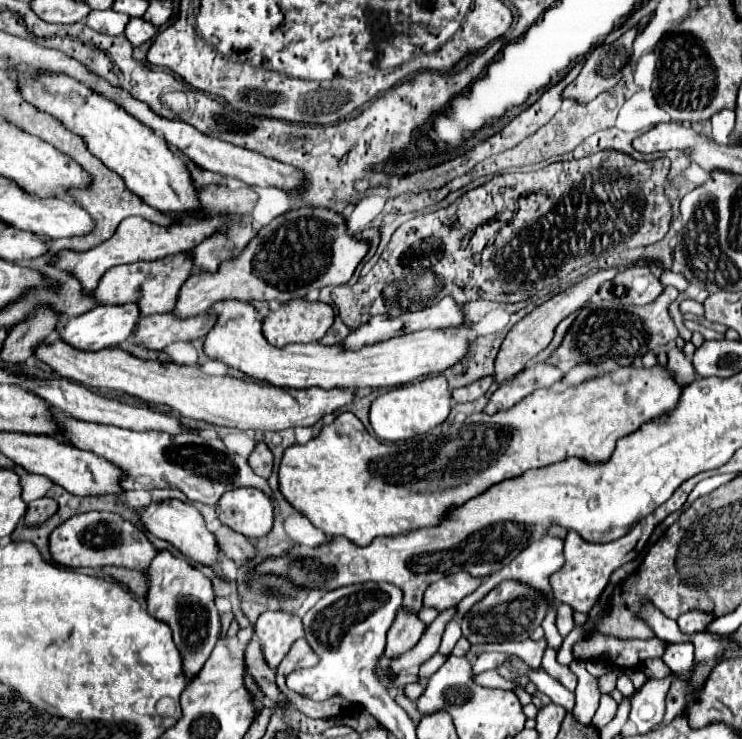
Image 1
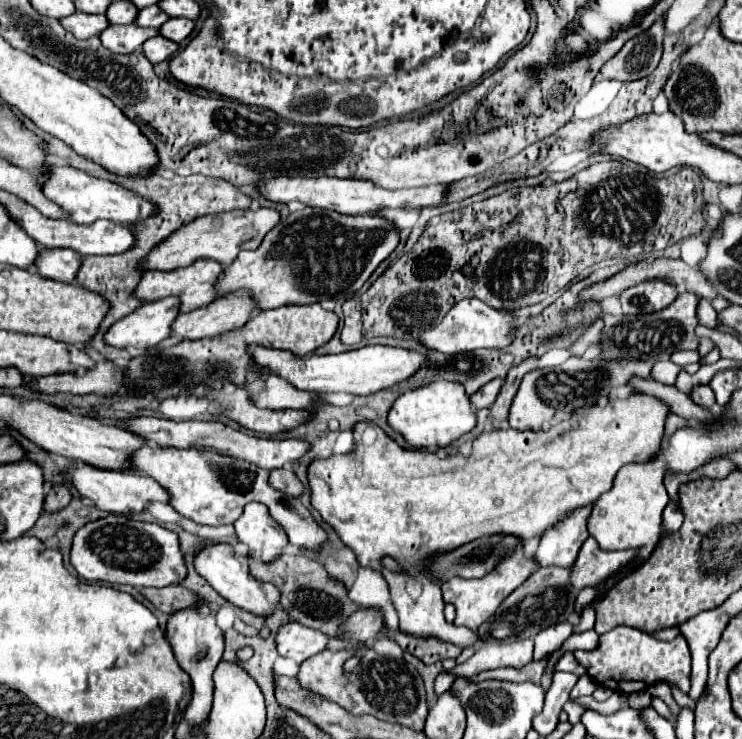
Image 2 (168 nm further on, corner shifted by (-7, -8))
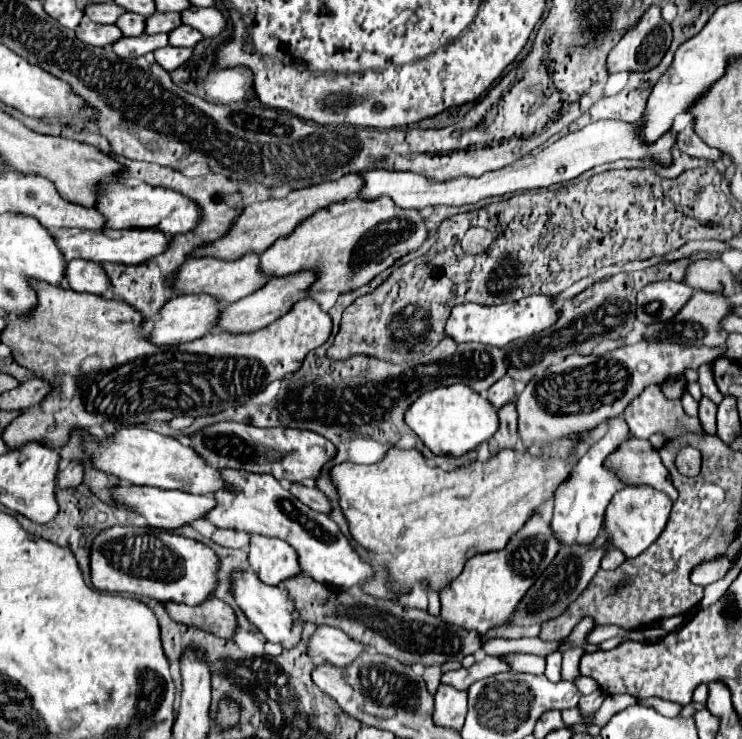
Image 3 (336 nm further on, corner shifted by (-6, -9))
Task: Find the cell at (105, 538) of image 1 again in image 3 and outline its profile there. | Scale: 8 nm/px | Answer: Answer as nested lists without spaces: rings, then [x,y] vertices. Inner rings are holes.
[[[111,527],[101,531],[91,549],[91,581],[97,589],[109,591],[109,593],[129,593],[129,595],[145,595],[151,599],[157,599],[159,603],[185,603],[185,605],[199,605],[205,599],[209,599],[219,583],[219,557],[215,551],[199,541],[159,531],[155,527],[135,529],[135,527]]]

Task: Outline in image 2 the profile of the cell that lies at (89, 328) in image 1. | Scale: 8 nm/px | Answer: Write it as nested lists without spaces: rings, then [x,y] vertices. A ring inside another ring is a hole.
[[[162,298],[142,304],[132,314],[114,322],[104,342],[114,348],[152,348],[170,334],[170,324],[178,316],[178,298]]]

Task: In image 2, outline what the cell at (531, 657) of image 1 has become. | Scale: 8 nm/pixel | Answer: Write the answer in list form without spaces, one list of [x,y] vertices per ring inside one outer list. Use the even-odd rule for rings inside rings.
[[[560,622],[556,626],[550,626],[546,630],[542,630],[536,638],[534,638],[534,660],[542,660],[544,656],[552,654],[554,650],[558,650],[562,646],[562,642],[572,634],[574,626],[572,622]]]

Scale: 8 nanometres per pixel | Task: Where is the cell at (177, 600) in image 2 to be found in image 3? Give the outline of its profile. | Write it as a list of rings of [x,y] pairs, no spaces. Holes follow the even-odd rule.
[[[217,597],[207,599],[199,607],[187,607],[183,603],[167,603],[165,609],[169,617],[175,619],[177,623],[199,627],[223,639],[231,639],[231,641],[235,639],[237,617],[233,609]]]

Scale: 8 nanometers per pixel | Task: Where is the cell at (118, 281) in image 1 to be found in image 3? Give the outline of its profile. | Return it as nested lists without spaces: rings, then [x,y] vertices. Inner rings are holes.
[[[247,253],[235,261],[223,261],[217,257],[191,257],[187,259],[179,273],[175,275],[177,293],[207,293],[213,295],[219,303],[227,305],[241,297],[255,293],[259,287],[267,285],[271,277],[261,271],[261,261],[257,253]]]

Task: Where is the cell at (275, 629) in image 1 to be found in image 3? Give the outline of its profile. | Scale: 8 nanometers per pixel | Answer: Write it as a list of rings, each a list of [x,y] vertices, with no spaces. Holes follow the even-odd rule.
[[[319,627],[309,643],[309,655],[315,661],[329,661],[337,667],[347,667],[357,655],[369,651],[363,643],[351,639],[335,627]]]

